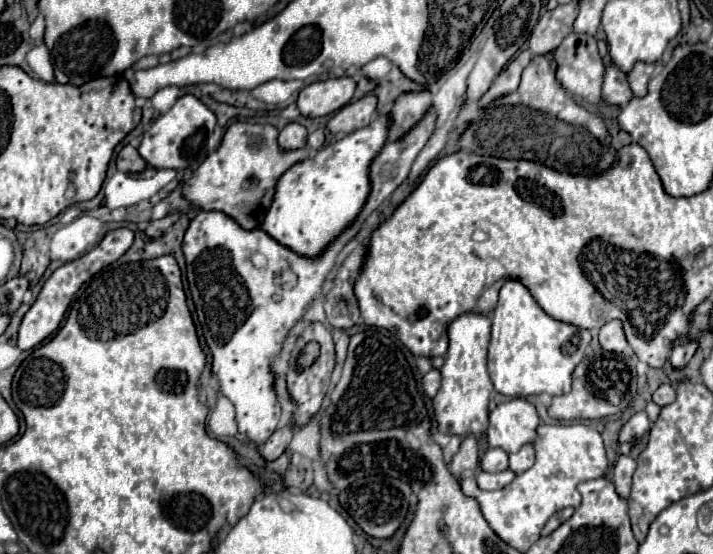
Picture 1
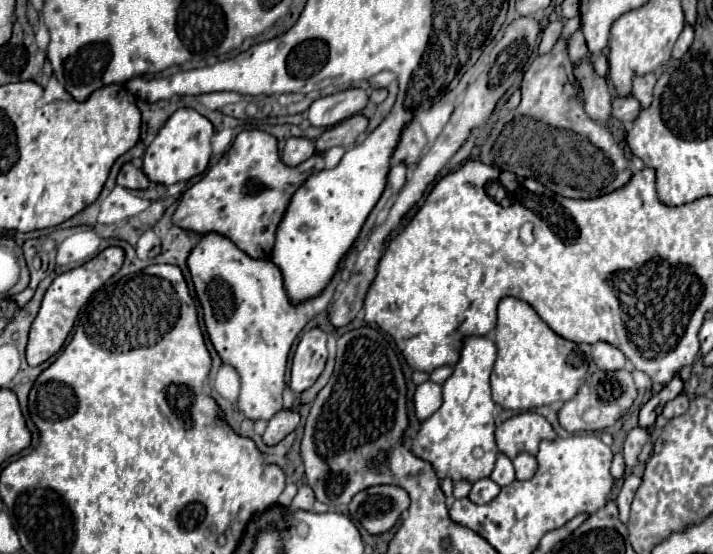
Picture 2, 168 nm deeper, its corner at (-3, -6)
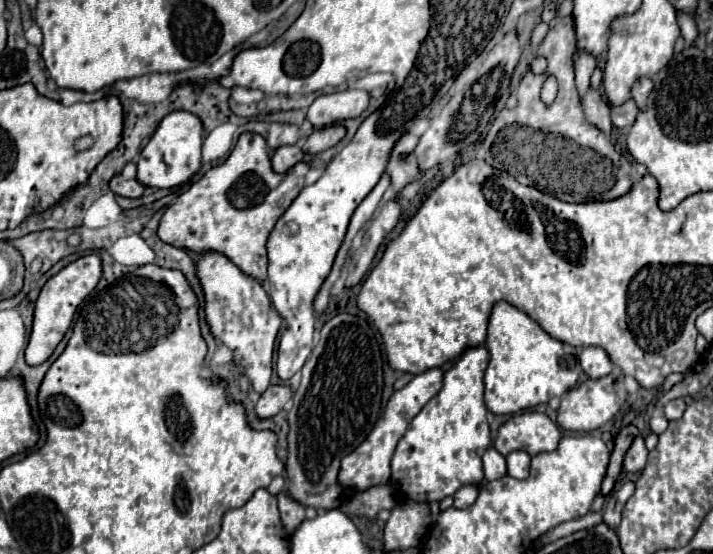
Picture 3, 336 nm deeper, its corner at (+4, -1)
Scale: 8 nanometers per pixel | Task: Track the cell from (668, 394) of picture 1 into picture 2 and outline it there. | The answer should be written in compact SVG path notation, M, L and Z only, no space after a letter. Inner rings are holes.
M678 394L674 400L670 400L664 408L662 408L662 416L666 418L666 420L670 420L670 418L676 418L676 416L682 416L686 410L688 410L688 398L686 398L686 394Z

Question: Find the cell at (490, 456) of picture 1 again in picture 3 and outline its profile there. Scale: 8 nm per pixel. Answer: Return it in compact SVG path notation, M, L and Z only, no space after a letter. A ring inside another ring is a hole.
M489 447L483 455L483 471L485 471L485 479L493 481L493 479L501 479L507 473L507 465L505 465L505 457L495 451L493 447Z

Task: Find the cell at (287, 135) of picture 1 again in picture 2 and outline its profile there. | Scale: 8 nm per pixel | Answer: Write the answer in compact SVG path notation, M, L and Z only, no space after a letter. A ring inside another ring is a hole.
M290 138L282 150L282 162L286 166L298 166L316 154L314 142L308 138Z

